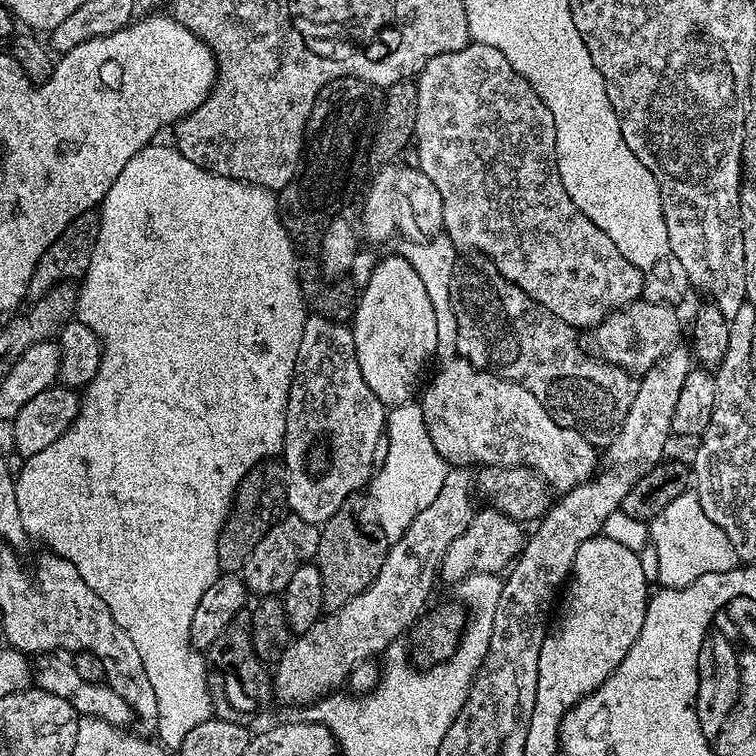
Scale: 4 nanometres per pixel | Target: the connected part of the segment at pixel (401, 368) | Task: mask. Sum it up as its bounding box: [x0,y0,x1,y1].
[350,254,440,406]

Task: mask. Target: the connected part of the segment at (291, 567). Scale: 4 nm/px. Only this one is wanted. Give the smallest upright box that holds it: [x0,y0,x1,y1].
[242,514,320,598]

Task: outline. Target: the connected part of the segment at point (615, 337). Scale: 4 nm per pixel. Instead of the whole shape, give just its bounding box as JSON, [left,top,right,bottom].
[590,298,681,374]

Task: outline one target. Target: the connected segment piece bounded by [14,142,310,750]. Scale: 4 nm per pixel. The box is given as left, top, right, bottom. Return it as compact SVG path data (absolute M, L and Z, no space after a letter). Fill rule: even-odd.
M154 142L150 143L148 154L150 160L144 160L141 152L134 154L134 158L126 162L122 174L114 178L114 186L110 186L104 196L102 211L99 213L98 242L94 242L90 266L84 271L76 293L75 319L90 326L104 347L98 374L94 374L92 381L83 389L80 413L66 434L62 434L58 442L46 446L46 450L27 457L20 473L18 470L14 477L18 512L29 537L33 541L41 540L48 547L45 549L66 558L78 570L78 574L87 576L88 584L98 594L98 598L106 602L110 614L114 614L114 622L118 622L118 626L130 634L130 642L134 642L142 658L146 678L150 678L150 686L154 686L154 698L158 698L155 735L160 735L157 736L159 743L165 748L178 750L182 746L182 738L186 738L194 726L213 719L214 705L208 686L208 665L192 642L194 609L198 604L188 604L188 612L180 612L180 604L164 604L164 596L196 596L196 601L202 602L202 594L210 590L218 575L220 531L233 511L236 491L242 478L258 462L271 460L283 453L288 395L294 366L298 362L302 326L306 326L310 309L305 304L305 291L301 288L300 268L296 264L298 252L285 239L280 225L276 224L269 195L256 188L241 187L241 184L234 183L230 178L215 176L204 168L194 166L194 162L190 162L190 158L181 152L178 158L170 156L164 168L160 168L162 164L158 162L152 168L152 158L160 154L154 150ZM116 596L148 596L148 604L124 604L124 612L116 612Z

